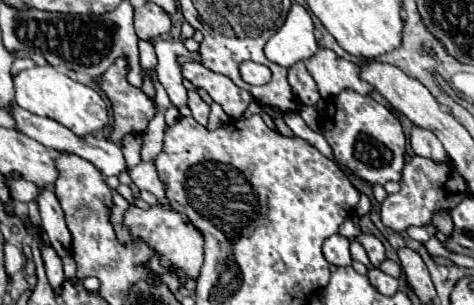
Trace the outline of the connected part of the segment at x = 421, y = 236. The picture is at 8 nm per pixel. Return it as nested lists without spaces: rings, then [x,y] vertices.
[[[424,225],[420,227],[411,226],[407,229],[407,234],[414,240],[425,243],[430,238],[435,237],[437,229],[434,226]]]

